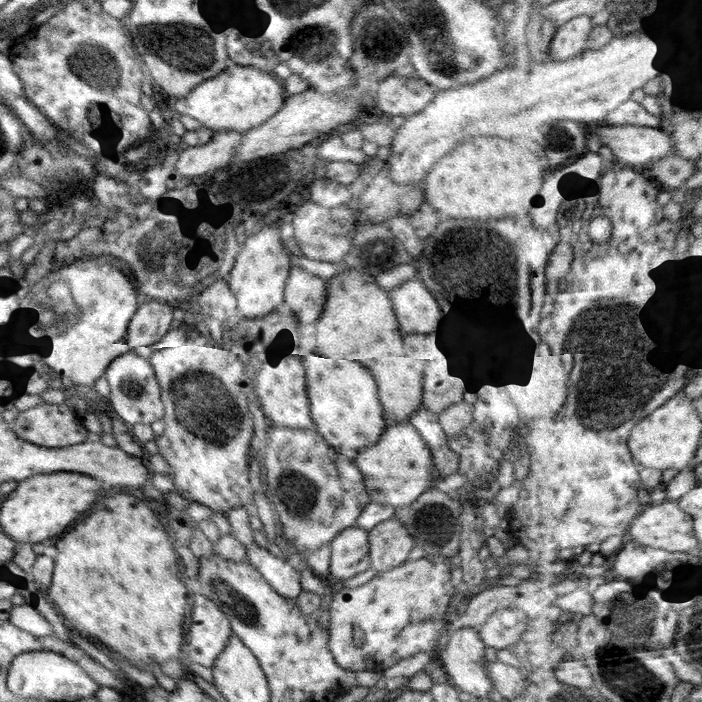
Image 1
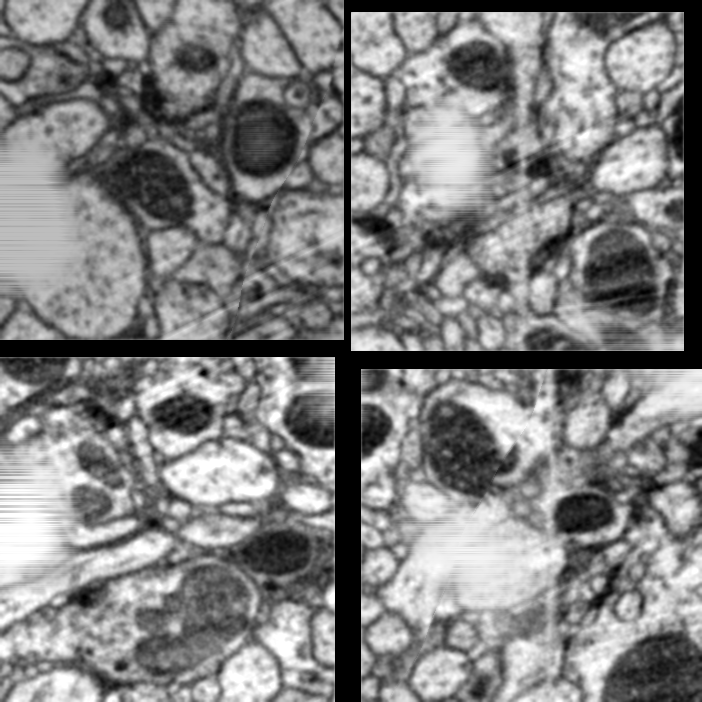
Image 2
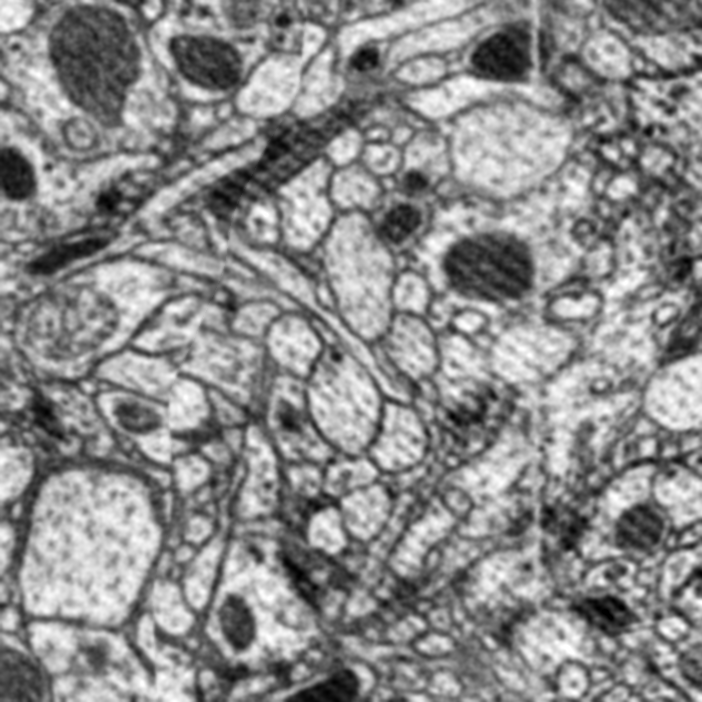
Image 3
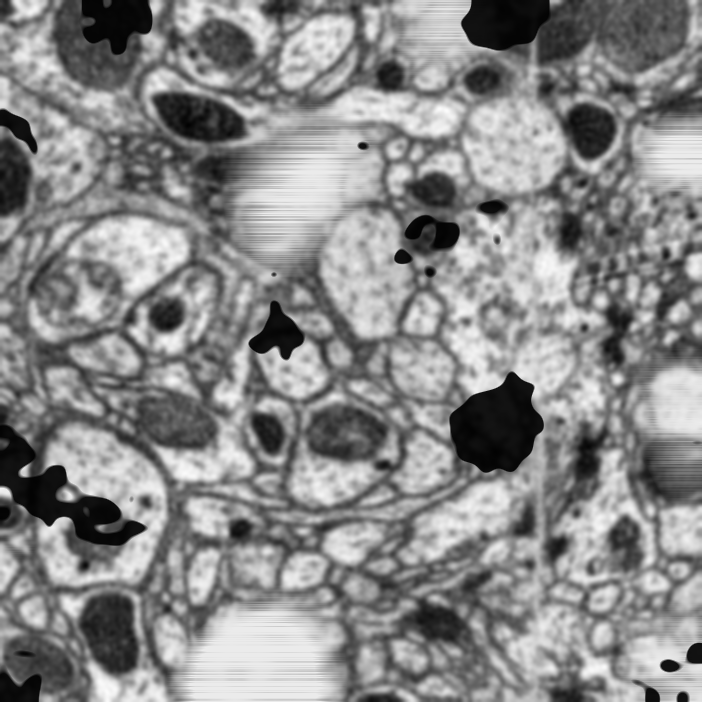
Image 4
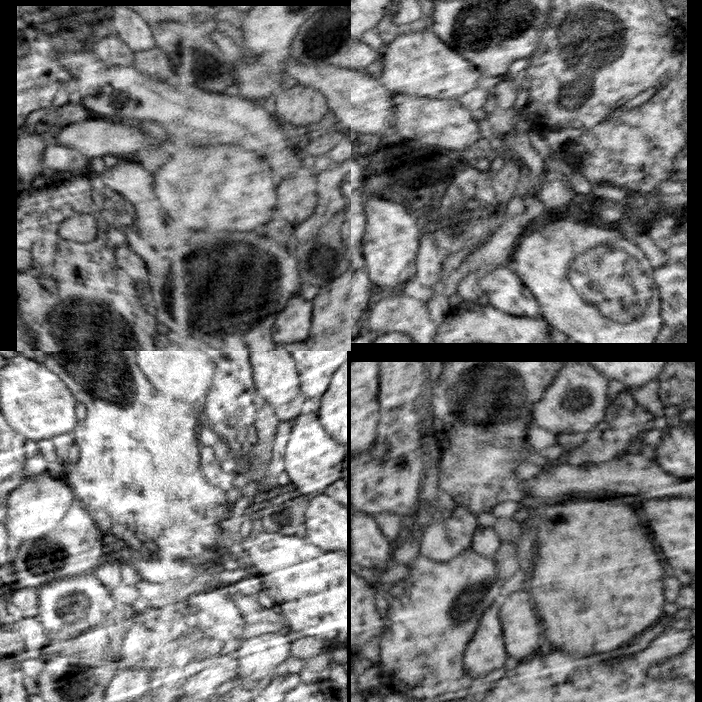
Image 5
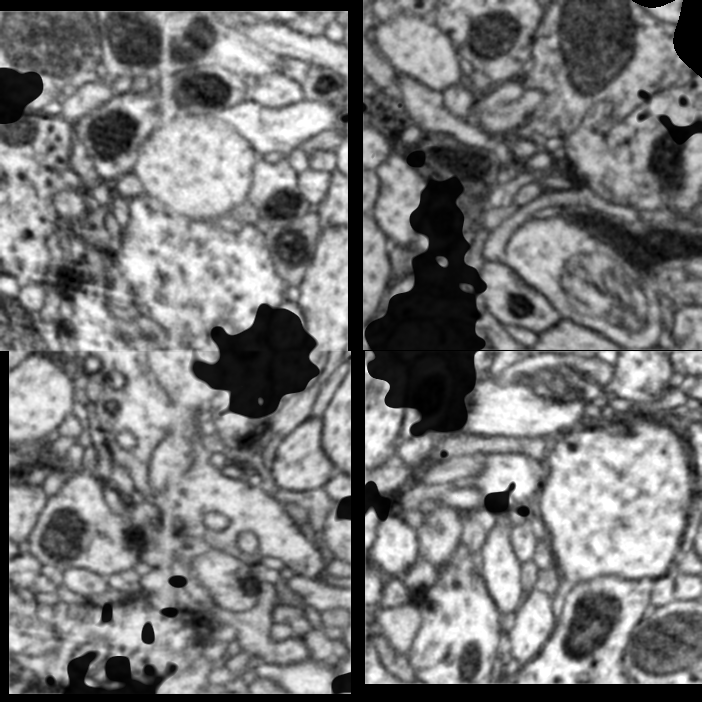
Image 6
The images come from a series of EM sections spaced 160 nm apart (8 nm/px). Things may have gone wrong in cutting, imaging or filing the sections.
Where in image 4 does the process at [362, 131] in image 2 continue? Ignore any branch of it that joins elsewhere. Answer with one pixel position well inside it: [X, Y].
[431, 466]

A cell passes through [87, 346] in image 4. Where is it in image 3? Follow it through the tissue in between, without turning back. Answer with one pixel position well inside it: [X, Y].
[229, 363]

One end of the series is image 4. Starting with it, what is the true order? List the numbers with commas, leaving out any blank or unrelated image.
4, 6, 3, 5, 1, 2

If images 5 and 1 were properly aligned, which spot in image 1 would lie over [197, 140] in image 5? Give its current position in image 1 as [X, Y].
[509, 126]

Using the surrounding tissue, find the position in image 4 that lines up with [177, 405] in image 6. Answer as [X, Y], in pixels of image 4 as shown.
[542, 401]

